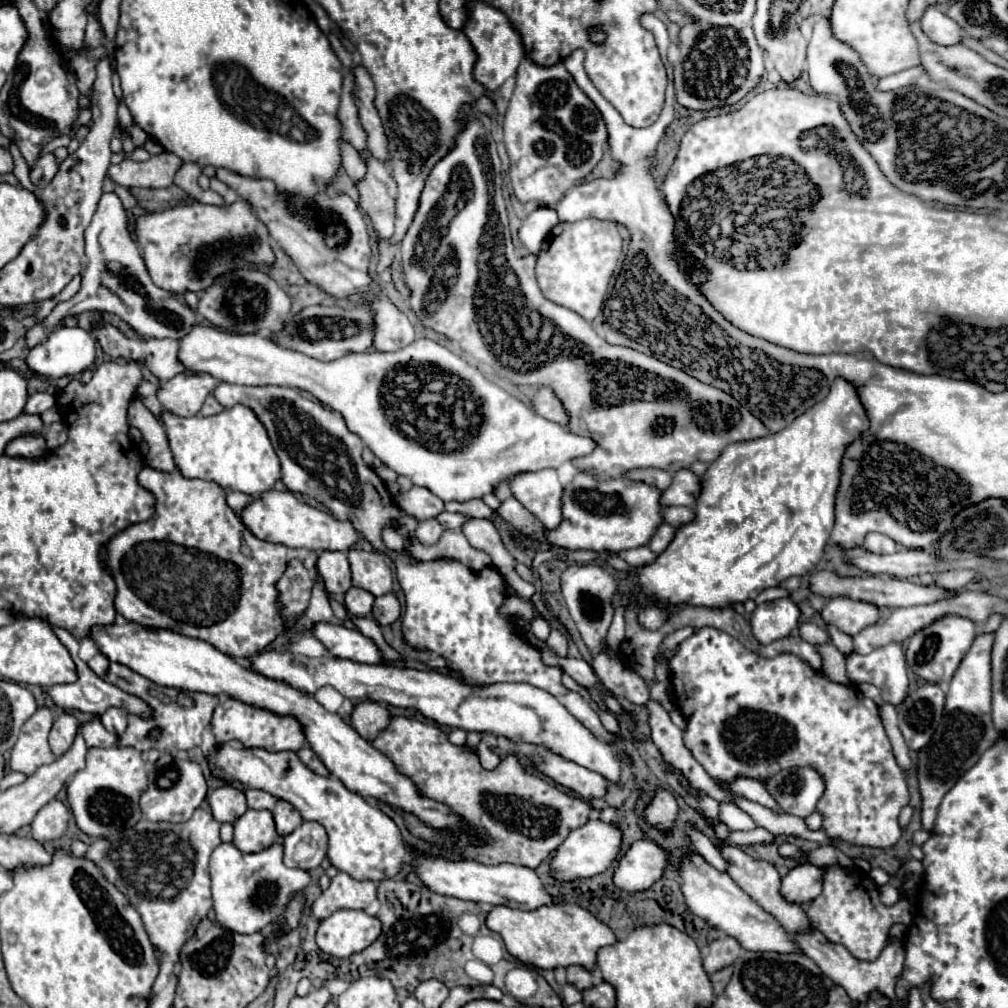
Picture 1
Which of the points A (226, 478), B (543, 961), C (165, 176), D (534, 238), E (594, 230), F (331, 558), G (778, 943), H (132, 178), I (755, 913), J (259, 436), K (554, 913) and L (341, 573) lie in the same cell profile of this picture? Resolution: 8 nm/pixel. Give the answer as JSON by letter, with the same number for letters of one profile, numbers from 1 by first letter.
{"A":1,"B":2,"C":3,"D":4,"E":5,"F":6,"G":7,"H":3,"I":7,"J":1,"K":2,"L":6}

